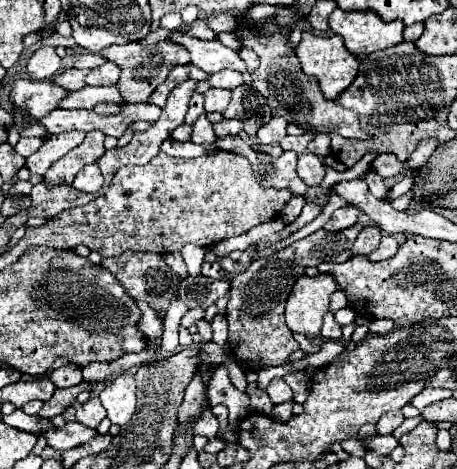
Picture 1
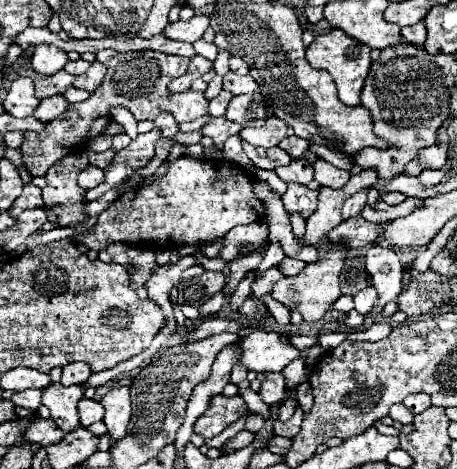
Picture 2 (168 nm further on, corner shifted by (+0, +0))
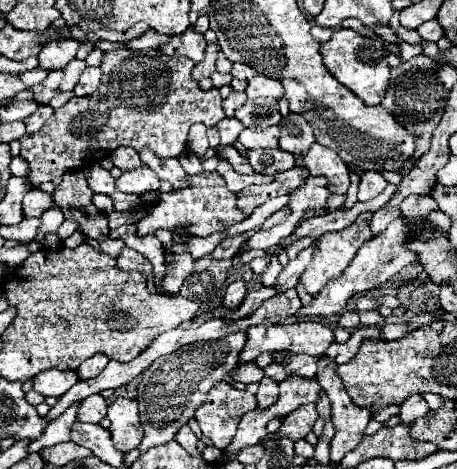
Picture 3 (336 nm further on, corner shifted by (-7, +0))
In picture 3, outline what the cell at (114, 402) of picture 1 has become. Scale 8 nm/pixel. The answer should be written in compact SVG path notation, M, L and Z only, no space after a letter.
M117 398L109 406L107 416L111 420L109 432L113 436L113 444L121 452L129 452L129 450L133 450L141 444L143 428L141 428L141 422L139 422L139 410L137 410L135 400Z

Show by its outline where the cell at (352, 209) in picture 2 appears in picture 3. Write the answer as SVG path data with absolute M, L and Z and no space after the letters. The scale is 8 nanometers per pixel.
M365 172L361 176L361 184L359 184L359 200L365 202L365 200L381 194L385 186L387 186L387 182L379 172Z

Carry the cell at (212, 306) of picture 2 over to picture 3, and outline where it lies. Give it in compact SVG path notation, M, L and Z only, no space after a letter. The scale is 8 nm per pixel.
M239 278L239 280L231 282L231 284L229 284L229 288L227 288L227 292L225 292L223 306L233 310L235 306L239 306L239 302L243 302L245 294L247 294L247 284L245 284L245 280L241 280L241 278Z

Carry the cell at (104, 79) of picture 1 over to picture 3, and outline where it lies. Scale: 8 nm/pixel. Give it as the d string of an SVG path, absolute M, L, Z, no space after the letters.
M85 68L77 86L75 86L75 96L89 96L95 92L95 88L101 84L101 70L99 68Z

